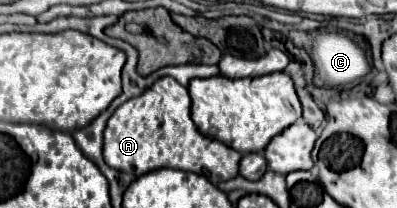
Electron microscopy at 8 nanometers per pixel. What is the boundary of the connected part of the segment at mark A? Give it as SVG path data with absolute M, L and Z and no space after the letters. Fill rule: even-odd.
M162 77L158 79L150 89L146 89L140 97L126 101L122 107L116 109L116 113L108 119L108 125L104 129L104 161L124 173L134 173L136 177L170 167L170 169L182 169L182 171L194 171L198 175L206 175L214 185L220 185L228 179L234 179L238 175L238 163L240 163L240 153L226 147L220 141L204 137L196 125L190 119L190 95L188 89L182 87L178 81L172 77Z

